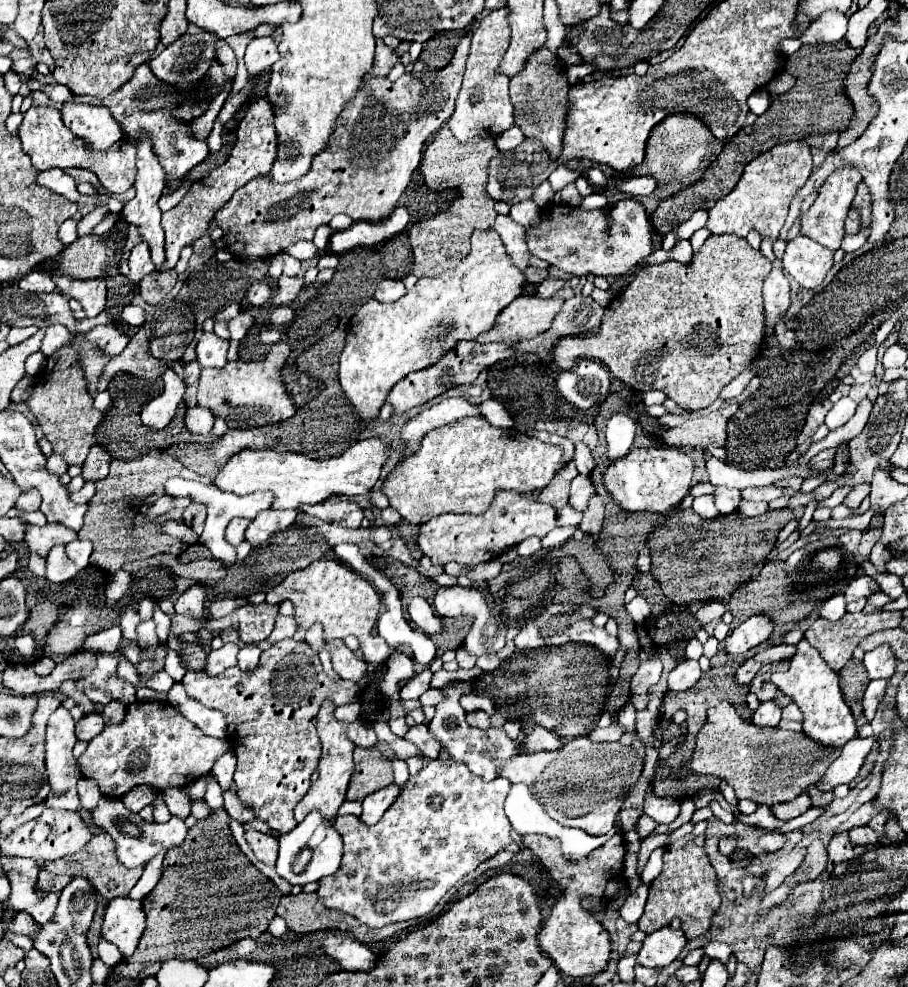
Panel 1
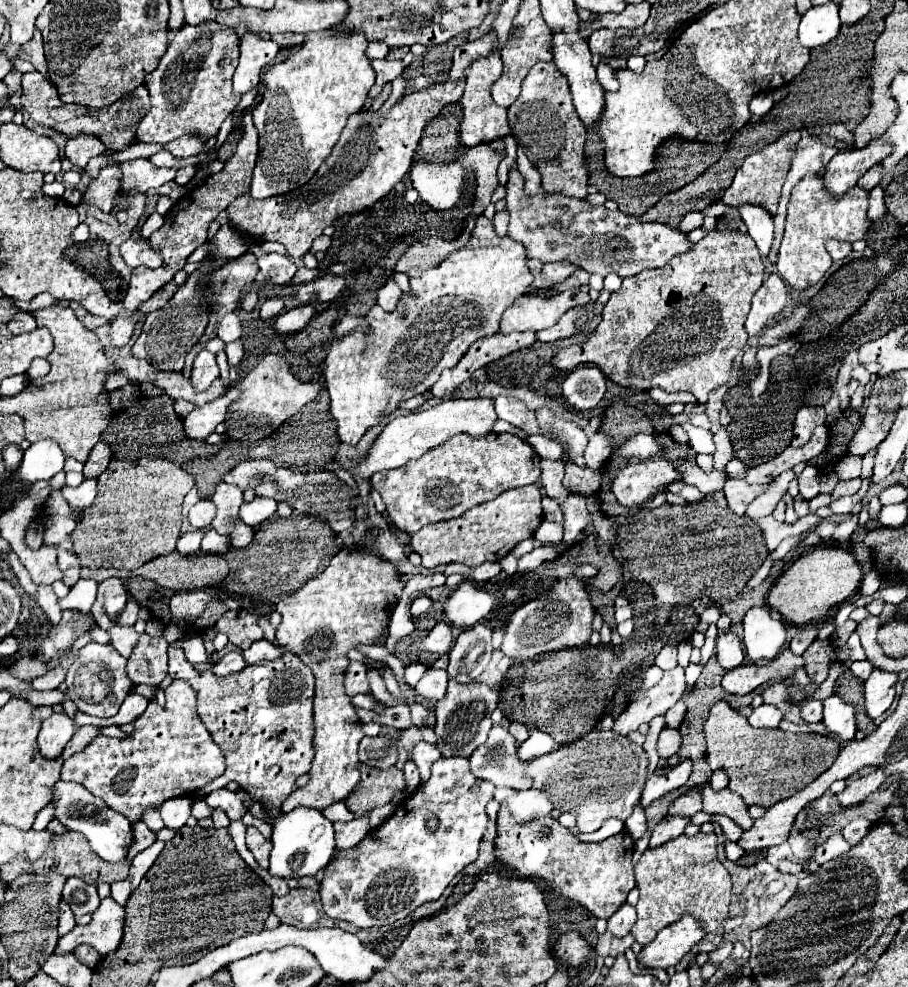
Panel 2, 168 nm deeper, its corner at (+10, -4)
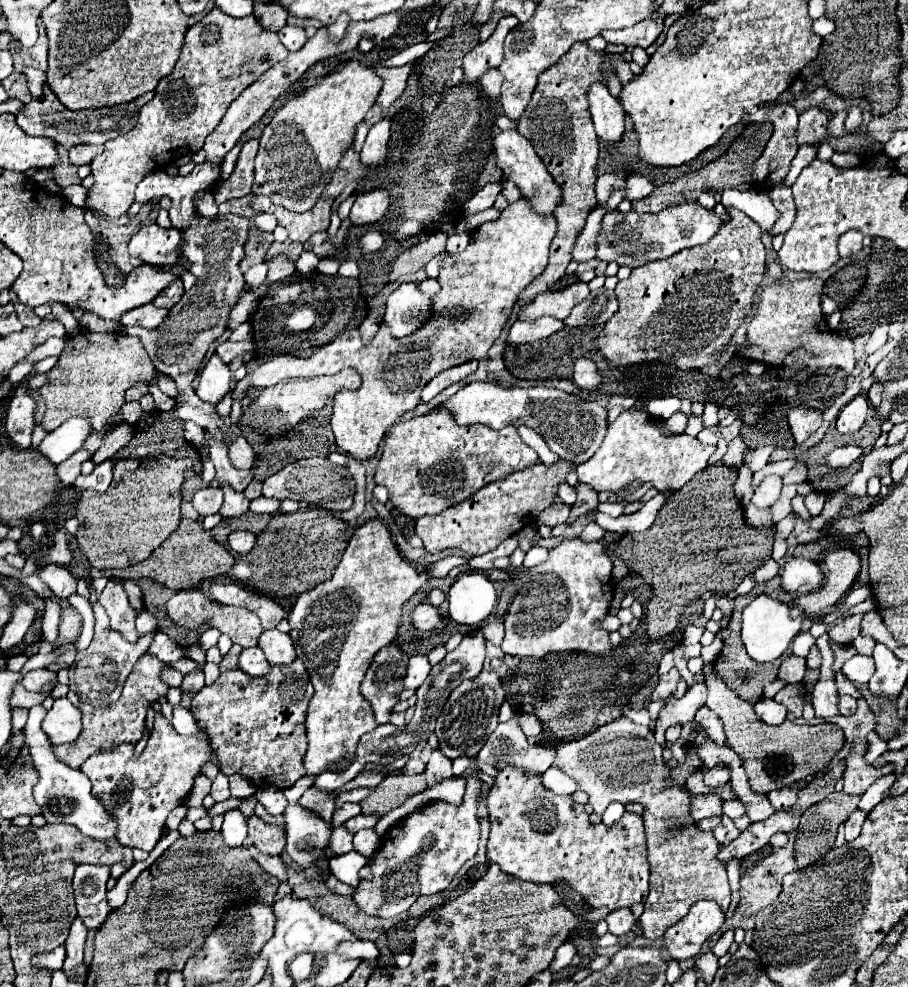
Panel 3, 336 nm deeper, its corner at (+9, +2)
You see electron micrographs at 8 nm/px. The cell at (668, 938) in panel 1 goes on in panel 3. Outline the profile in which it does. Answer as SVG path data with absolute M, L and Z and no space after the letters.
M711 900L695 902L689 908L687 916L683 916L683 920L667 928L663 934L669 956L677 962L697 956L703 942L721 928L723 920L725 916L715 902Z

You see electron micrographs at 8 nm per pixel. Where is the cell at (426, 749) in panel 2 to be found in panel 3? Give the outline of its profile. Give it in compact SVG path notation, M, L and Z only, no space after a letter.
M439 748L433 750L431 760L425 766L427 788L431 788L431 786L435 786L435 784L439 784L439 782L443 782L445 778L451 778L451 776L453 776L453 772L451 772L451 760L447 756L443 756L439 752Z

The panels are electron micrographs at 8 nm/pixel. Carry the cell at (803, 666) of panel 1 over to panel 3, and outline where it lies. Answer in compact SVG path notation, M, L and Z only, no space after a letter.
M849 695L839 697L838 709L841 716L855 714L857 711L857 699Z

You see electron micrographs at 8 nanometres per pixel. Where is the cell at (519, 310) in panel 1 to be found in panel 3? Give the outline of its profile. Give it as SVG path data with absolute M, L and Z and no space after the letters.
M575 282L563 290L547 290L535 296L535 300L523 306L517 320L537 320L541 316L553 316L557 320L565 320L573 306L583 302L589 294L585 282Z

